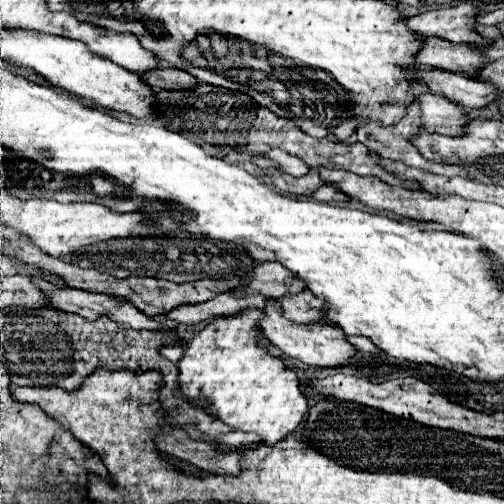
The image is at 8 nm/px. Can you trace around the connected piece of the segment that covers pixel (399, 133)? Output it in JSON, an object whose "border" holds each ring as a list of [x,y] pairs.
{"border":[[[412,102],[412,106],[406,106],[406,114],[400,118],[400,122],[392,124],[392,126],[384,126],[382,122],[362,122],[358,124],[356,128],[356,134],[358,134],[358,142],[362,142],[364,146],[368,146],[370,150],[378,152],[380,156],[384,158],[390,158],[390,160],[402,160],[406,162],[408,166],[416,166],[416,168],[422,168],[422,170],[428,170],[428,172],[434,172],[434,174],[444,174],[444,176],[466,176],[466,170],[464,166],[446,166],[446,164],[440,164],[440,162],[430,162],[430,160],[424,160],[418,150],[410,144],[410,136],[414,136],[418,132],[418,124],[420,124],[420,110],[418,110],[418,104]]]}

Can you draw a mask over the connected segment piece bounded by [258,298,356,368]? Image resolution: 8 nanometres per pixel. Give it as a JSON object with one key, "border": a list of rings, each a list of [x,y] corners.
{"border":[[[270,298],[266,302],[266,306],[264,306],[264,318],[258,322],[258,326],[264,332],[264,336],[276,348],[280,348],[280,352],[284,356],[296,358],[296,360],[304,362],[306,366],[314,366],[314,368],[342,366],[342,364],[348,364],[350,358],[356,354],[356,348],[346,340],[344,332],[338,326],[332,326],[332,324],[326,324],[326,322],[316,322],[316,326],[290,322],[286,318],[282,318],[282,310],[280,310],[278,302],[270,300]]]}

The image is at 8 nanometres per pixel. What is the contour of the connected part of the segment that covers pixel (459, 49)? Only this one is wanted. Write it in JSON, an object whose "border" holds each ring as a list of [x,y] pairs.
{"border":[[[424,38],[420,54],[416,54],[416,64],[426,68],[440,68],[448,72],[464,72],[476,76],[484,58],[480,56],[478,46],[470,44],[452,44],[442,38]]]}

